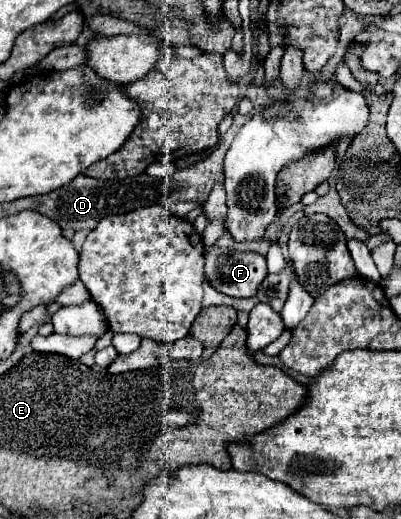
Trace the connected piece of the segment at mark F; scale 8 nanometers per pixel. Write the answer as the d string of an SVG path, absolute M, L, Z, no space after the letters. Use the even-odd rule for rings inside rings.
M205 247L205 277L211 287L229 297L255 297L257 287L267 277L265 257L259 253Z

